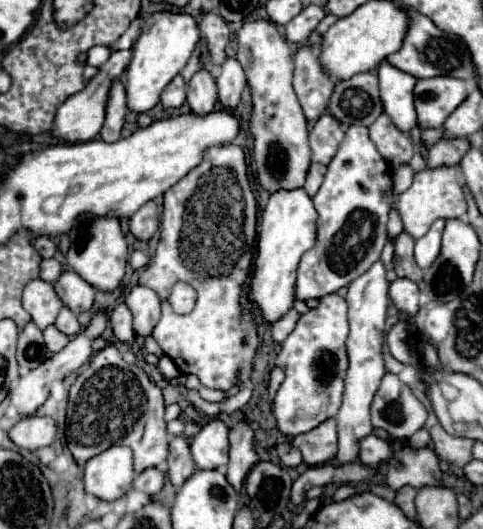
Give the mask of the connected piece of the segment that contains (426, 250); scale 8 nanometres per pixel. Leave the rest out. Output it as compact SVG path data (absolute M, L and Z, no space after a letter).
M436 220L432 228L428 230L426 236L416 240L416 262L420 268L428 268L440 254L440 240L442 240L442 230L444 230L444 220Z

